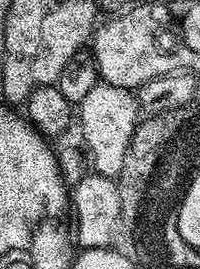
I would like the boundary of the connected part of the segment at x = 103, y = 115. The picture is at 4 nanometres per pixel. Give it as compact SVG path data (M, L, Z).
M99 83L84 95L80 102L82 118L80 124L83 129L85 148L90 149L90 161L93 172L105 177L117 178L123 166L125 152L128 151L133 133L140 124L140 110L138 98L133 92L124 87L112 87Z

